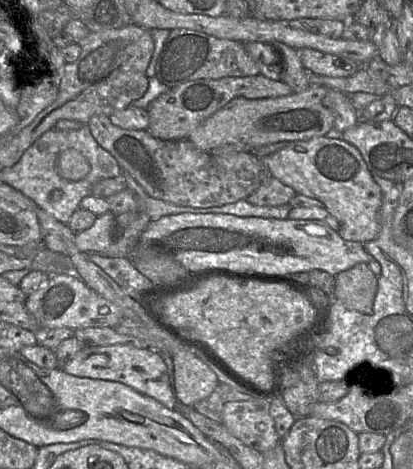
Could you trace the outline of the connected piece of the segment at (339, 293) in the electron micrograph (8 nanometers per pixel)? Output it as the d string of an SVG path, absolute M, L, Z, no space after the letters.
M358 263L335 276L330 300L340 302L349 310L371 314L377 286L378 277L366 263Z

